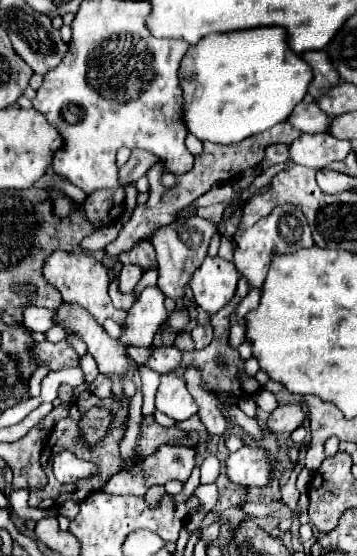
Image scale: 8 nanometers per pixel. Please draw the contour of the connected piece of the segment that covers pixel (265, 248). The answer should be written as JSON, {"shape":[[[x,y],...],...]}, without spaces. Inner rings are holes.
{"shape":[[[291,202],[277,204],[269,216],[261,218],[251,228],[239,230],[233,236],[233,240],[237,244],[233,262],[239,270],[239,274],[243,274],[247,278],[247,282],[255,288],[261,288],[261,284],[265,282],[265,276],[267,276],[273,254],[277,254],[277,252],[289,254],[289,252],[297,252],[301,248],[311,248],[313,246],[313,236],[311,236],[307,218],[303,216],[301,208],[297,204],[291,204]]]}

